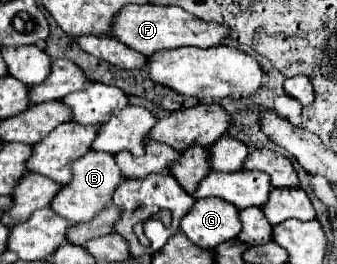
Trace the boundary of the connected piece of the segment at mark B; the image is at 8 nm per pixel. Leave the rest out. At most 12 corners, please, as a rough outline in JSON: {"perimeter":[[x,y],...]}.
{"perimeter":[[88,151],[50,207],[74,223],[112,205],[126,177],[114,155]]}

